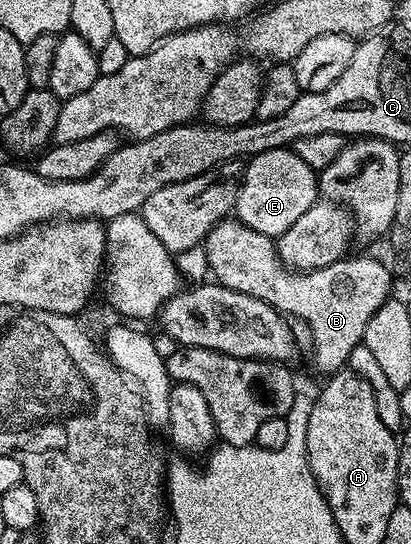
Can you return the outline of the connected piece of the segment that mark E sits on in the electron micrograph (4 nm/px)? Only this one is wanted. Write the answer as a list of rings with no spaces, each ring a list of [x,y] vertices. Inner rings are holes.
[[[288,147],[270,149],[247,160],[236,193],[235,218],[263,235],[278,237],[318,201],[318,175]]]

